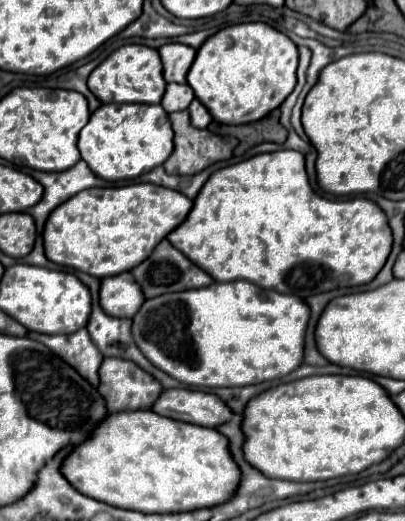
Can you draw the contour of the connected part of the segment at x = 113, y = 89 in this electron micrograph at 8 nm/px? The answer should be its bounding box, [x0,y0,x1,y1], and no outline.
[87,45,165,103]

